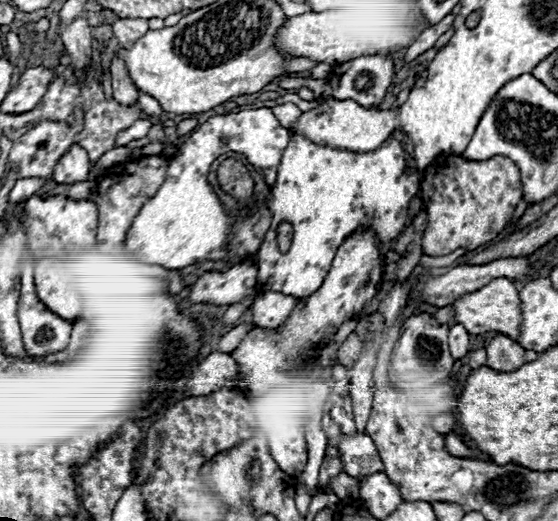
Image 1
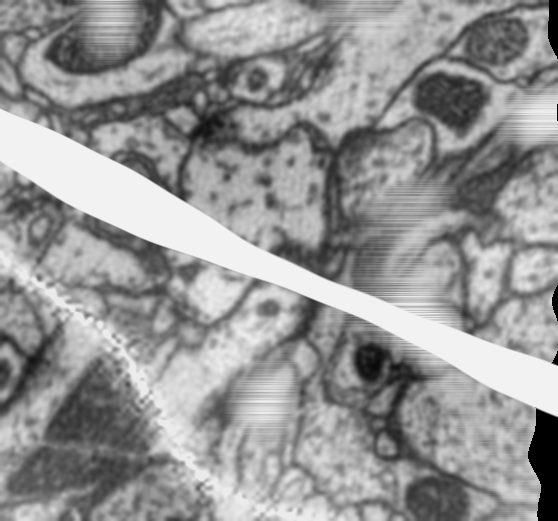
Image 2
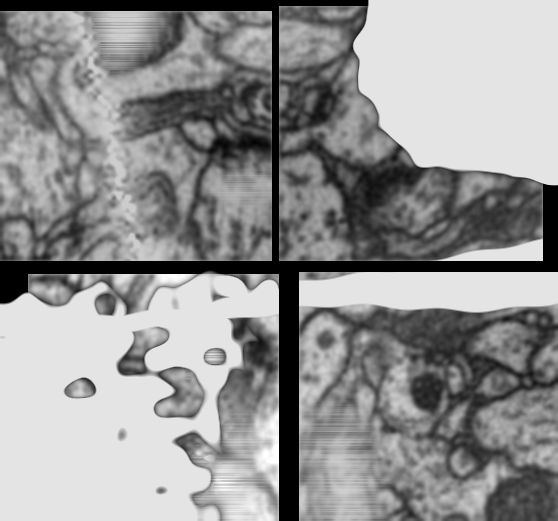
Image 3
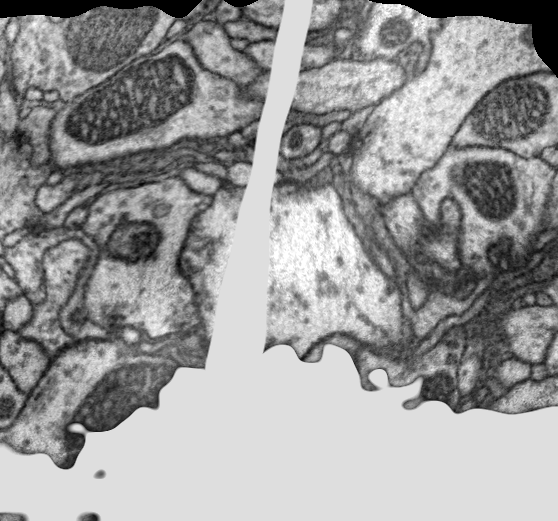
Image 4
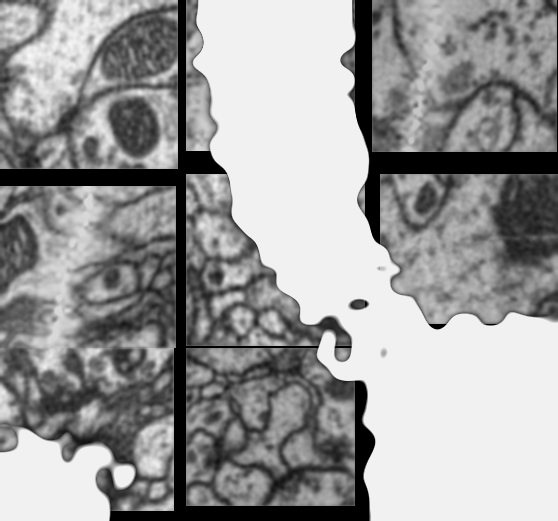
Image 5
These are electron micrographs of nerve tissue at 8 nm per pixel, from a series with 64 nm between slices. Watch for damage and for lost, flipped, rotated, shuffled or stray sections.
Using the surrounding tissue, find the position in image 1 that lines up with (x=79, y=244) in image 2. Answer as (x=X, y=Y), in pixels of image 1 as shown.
(x=185, y=204)

